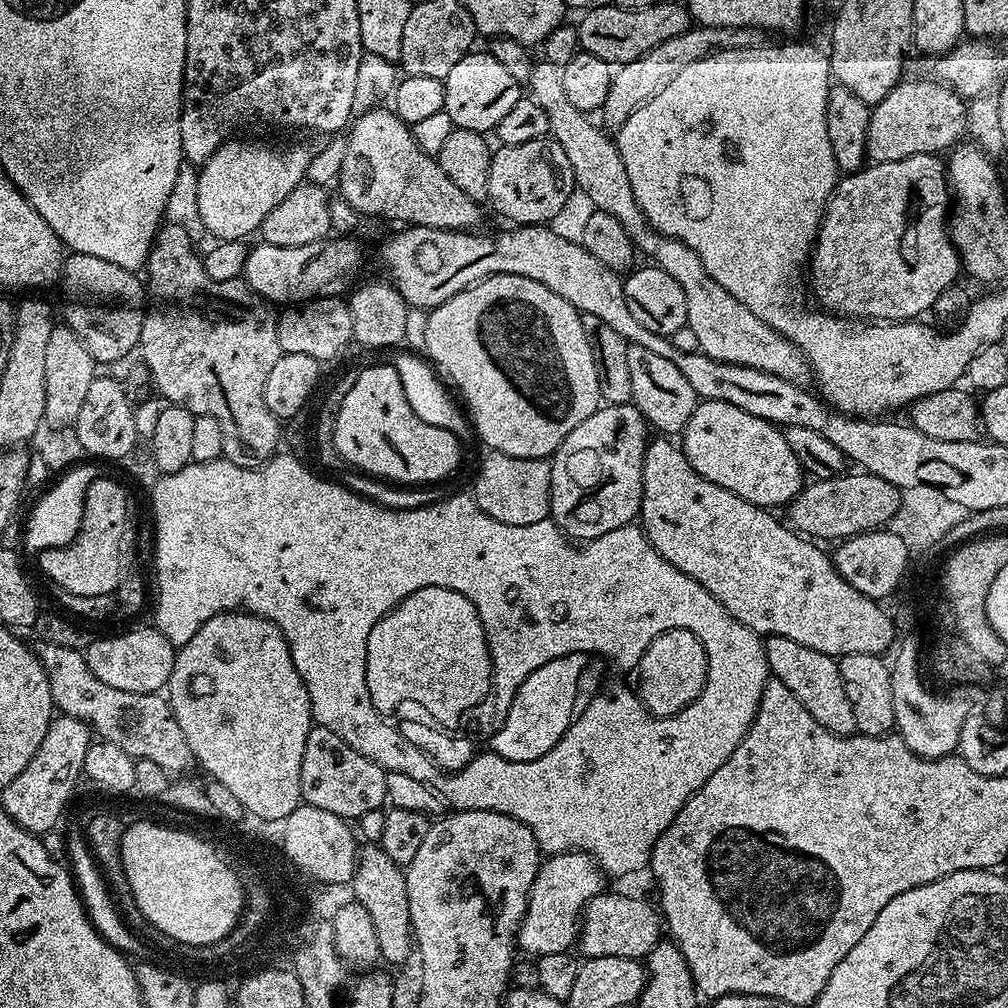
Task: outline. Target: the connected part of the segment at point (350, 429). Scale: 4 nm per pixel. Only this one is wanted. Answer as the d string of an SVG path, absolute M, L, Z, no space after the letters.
M392 362L372 364L356 372L354 386L350 386L350 394L342 398L342 406L336 415L332 444L337 457L348 456L348 460L356 460L356 464L364 464L364 468L372 468L372 472L388 472L388 476L400 476L400 480L428 480L428 476L451 477L451 472L460 464L462 449L462 444L450 430L438 429L414 414L402 390L398 370Z

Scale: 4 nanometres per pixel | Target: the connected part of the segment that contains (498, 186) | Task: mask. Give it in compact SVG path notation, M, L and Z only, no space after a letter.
M545 138L522 142L522 146L500 146L493 151L490 162L488 200L513 225L547 225L563 210L576 188L574 170L566 150L558 141Z

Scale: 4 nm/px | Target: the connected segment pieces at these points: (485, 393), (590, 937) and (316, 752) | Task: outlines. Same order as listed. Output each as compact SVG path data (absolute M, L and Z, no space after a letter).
M514 274L487 276L428 312L424 352L435 371L460 391L466 416L485 449L543 460L562 446L578 422L586 422L601 407L598 370L580 318L566 298L558 298L542 282Z
M611 890L601 892L584 907L578 937L579 955L587 959L613 955L643 961L662 940L662 916L653 905L652 908L636 896L619 896Z
M313 726L306 738L306 750L302 750L302 774L300 775L300 798L318 810L330 810L349 822L359 821L362 814L385 807L386 773L370 758L362 758L354 746L350 746L334 730Z

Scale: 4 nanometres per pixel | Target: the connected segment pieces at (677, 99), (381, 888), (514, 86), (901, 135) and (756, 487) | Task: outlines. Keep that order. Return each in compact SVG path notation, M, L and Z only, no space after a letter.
M776 44L773 48L764 48L765 46L757 46L755 48L739 48L738 50L726 50L725 52L714 52L711 56L702 58L698 62L690 62L690 66L686 66L682 71L675 76L674 82L670 82L670 86L666 86L666 90L662 90L662 94L658 94L654 98L650 98L650 102L646 102L638 110L634 110L634 114L630 114L630 118L626 123L618 129L615 133L614 139L616 142L616 149L620 152L622 158L622 166L626 166L626 178L630 178L630 190L634 190L634 198L638 202L638 206L644 211L644 217L647 218L648 223L664 236L672 236L675 240L680 240L686 246L690 246L690 250L694 250L694 254L698 254L698 258L702 260L702 266L706 266L706 274L710 274L710 278L714 278L714 282L718 282L718 286L722 286L722 290L726 290L730 294L734 294L734 298L738 298L738 302L742 302L742 306L746 306L746 310L750 310L750 314L754 314L758 318L762 318L762 322L766 322L766 326L770 326L774 330L778 330L778 334L782 334L790 342L794 342L798 346L798 350L808 359L808 367L811 375L816 376L816 384L819 395L822 397L825 404L831 406L835 411L843 414L851 414L856 418L868 418L873 414L888 414L891 408L900 408L911 405L914 400L921 400L923 396L929 396L935 392L941 392L947 388L955 388L961 383L962 377L967 373L970 366L970 358L974 358L974 354L978 354L978 350L982 350L988 344L999 344L1005 338L1004 336L1004 300L1000 296L984 296L981 300L973 299L968 308L968 312L963 316L963 320L957 324L954 330L938 330L935 332L928 324L920 324L919 319L915 320L901 320L899 322L876 322L869 326L864 322L853 322L851 319L845 318L840 314L829 314L824 310L815 310L811 312L810 309L804 305L804 292L800 289L800 268L796 264L809 263L810 257L814 252L814 245L816 243L816 234L820 231L820 225L824 223L824 209L828 206L828 199L832 196L832 191L836 189L838 183L838 169L834 162L834 150L830 150L830 134L826 134L826 106L828 105L828 89L830 81L833 79L832 75L832 61L829 53L824 52L820 48L815 48L812 44Z
M364 842L359 845L356 862L364 866L368 856L372 859L372 868L361 867L352 875L351 895L370 913L374 922L374 934L378 934L380 960L388 964L404 964L408 955L414 952L414 933L410 922L410 902L406 898L405 869L396 863L382 850L379 843Z
M473 50L464 56L444 79L444 89L444 111L450 114L453 125L485 134L491 133L506 118L514 102L522 99L522 86L486 50Z
M931 78L925 80L901 79L899 84L872 108L872 117L866 134L868 160L898 162L914 154L944 154L965 139L968 130L968 109L965 97L951 92Z
M700 400L694 414L690 414L690 422L686 422L682 439L684 453L693 470L702 474L702 478L730 490L738 498L757 504L759 508L776 510L779 504L791 504L806 483L806 473L798 458L794 458L794 450L790 450L783 431L768 420L746 414L746 410L738 410L738 406L730 402Z

